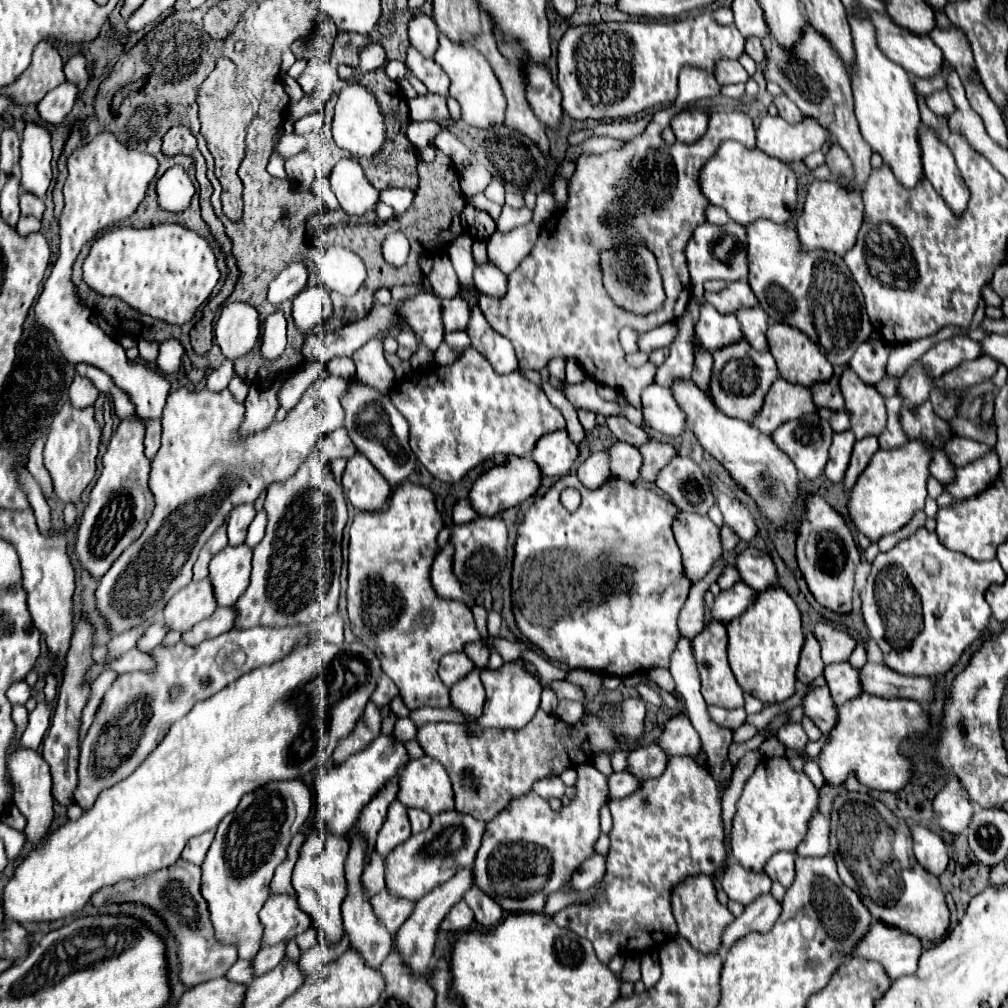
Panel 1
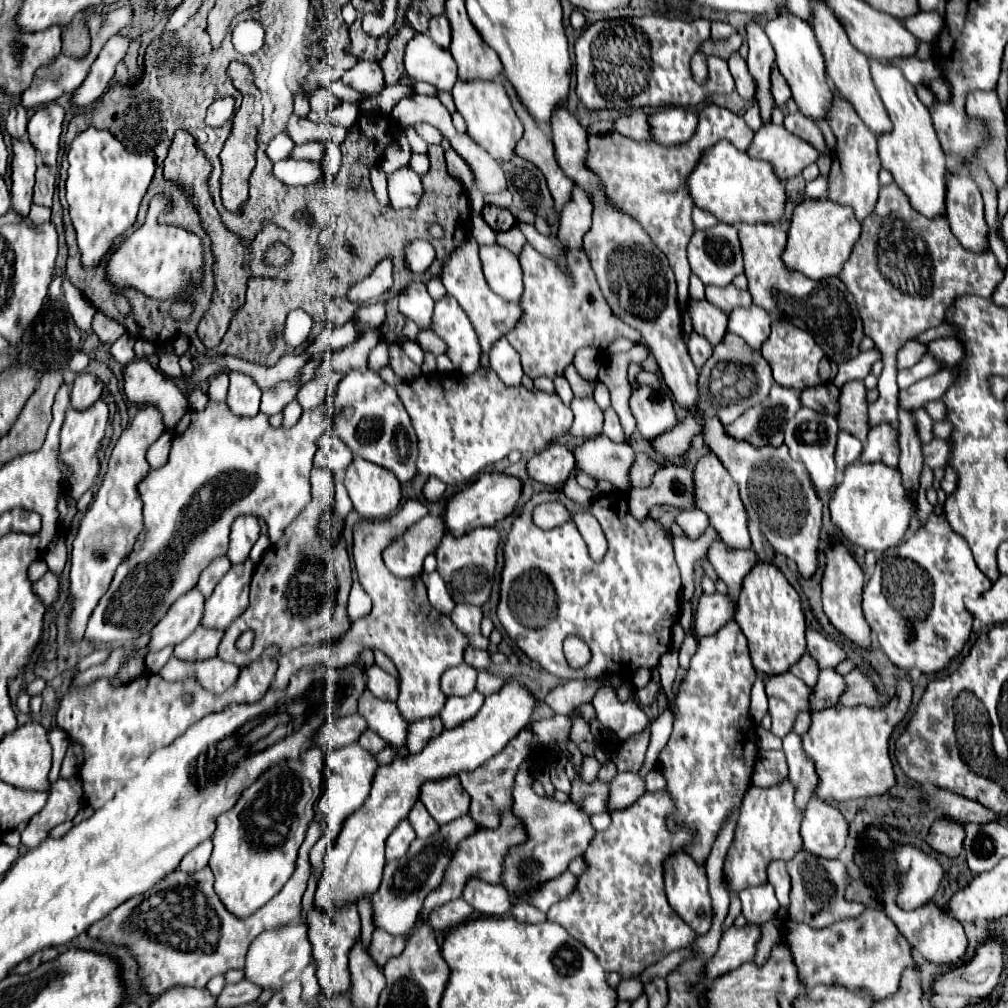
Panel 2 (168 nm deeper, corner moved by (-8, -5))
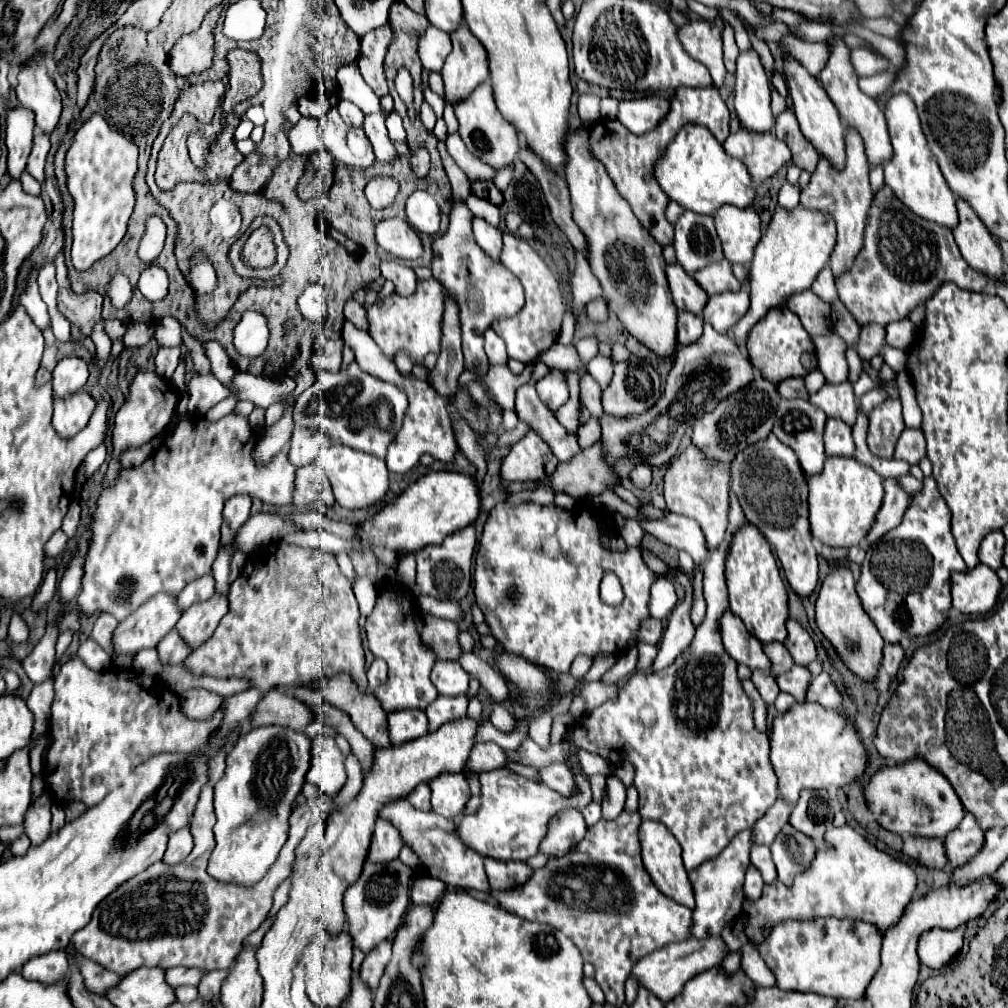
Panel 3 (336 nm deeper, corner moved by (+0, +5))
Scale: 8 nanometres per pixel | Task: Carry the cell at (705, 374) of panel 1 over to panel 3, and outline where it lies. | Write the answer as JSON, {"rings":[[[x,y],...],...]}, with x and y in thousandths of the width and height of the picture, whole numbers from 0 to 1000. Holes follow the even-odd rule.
{"rings":[[[683,309],[673,311],[671,334],[673,334],[675,342],[683,342],[683,340],[687,340],[687,336],[692,336],[694,328],[696,328],[696,316],[692,313],[687,313]]]}

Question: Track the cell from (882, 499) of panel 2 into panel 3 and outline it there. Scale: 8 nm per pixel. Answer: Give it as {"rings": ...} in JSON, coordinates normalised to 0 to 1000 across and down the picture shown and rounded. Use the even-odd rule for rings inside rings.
{"rings":[[[821,453],[817,465],[812,471],[802,471],[802,507],[806,533],[821,543],[845,543],[851,541],[861,523],[865,523],[869,507],[873,505],[877,487],[875,475],[863,463],[857,463],[845,453]]]}

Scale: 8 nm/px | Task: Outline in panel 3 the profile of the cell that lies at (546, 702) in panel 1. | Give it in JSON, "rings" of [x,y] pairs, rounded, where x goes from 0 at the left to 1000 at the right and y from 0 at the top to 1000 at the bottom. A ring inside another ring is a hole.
{"rings":[[[573,650],[573,652],[569,654],[569,658],[567,658],[565,668],[567,668],[569,672],[579,672],[585,662],[587,662],[587,654],[581,652],[581,650]]]}

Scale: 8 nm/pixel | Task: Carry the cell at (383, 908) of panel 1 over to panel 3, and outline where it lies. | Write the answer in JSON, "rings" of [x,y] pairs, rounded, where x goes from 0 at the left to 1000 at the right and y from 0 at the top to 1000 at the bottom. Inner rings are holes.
{"rings":[[[383,932],[379,934],[377,938],[373,938],[361,951],[359,955],[359,961],[357,961],[357,969],[359,973],[367,979],[367,983],[371,985],[375,981],[375,975],[377,975],[377,969],[381,965],[381,959],[385,957],[387,953],[387,941],[389,941],[389,934]]]}

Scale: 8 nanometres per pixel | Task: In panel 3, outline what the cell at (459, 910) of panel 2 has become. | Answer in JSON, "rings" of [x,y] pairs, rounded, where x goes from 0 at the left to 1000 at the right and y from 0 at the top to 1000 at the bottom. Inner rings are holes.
{"rings":[[[421,866],[413,868],[409,882],[407,882],[407,892],[413,898],[431,898],[438,888],[440,888],[440,876],[437,872],[429,872]]]}

